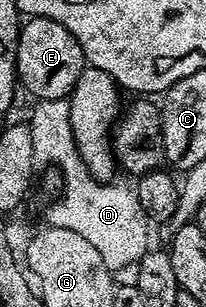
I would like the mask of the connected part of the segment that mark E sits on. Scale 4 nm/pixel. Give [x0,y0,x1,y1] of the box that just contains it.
[16,16,85,102]

